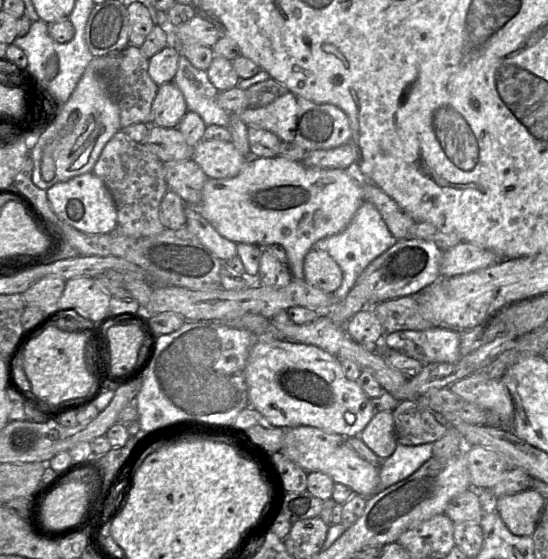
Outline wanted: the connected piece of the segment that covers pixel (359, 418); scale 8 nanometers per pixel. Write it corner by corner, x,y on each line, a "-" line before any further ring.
258,339
245,368
249,406
283,429
310,426
328,433
357,437
375,411
356,381
347,379
341,362
314,345

